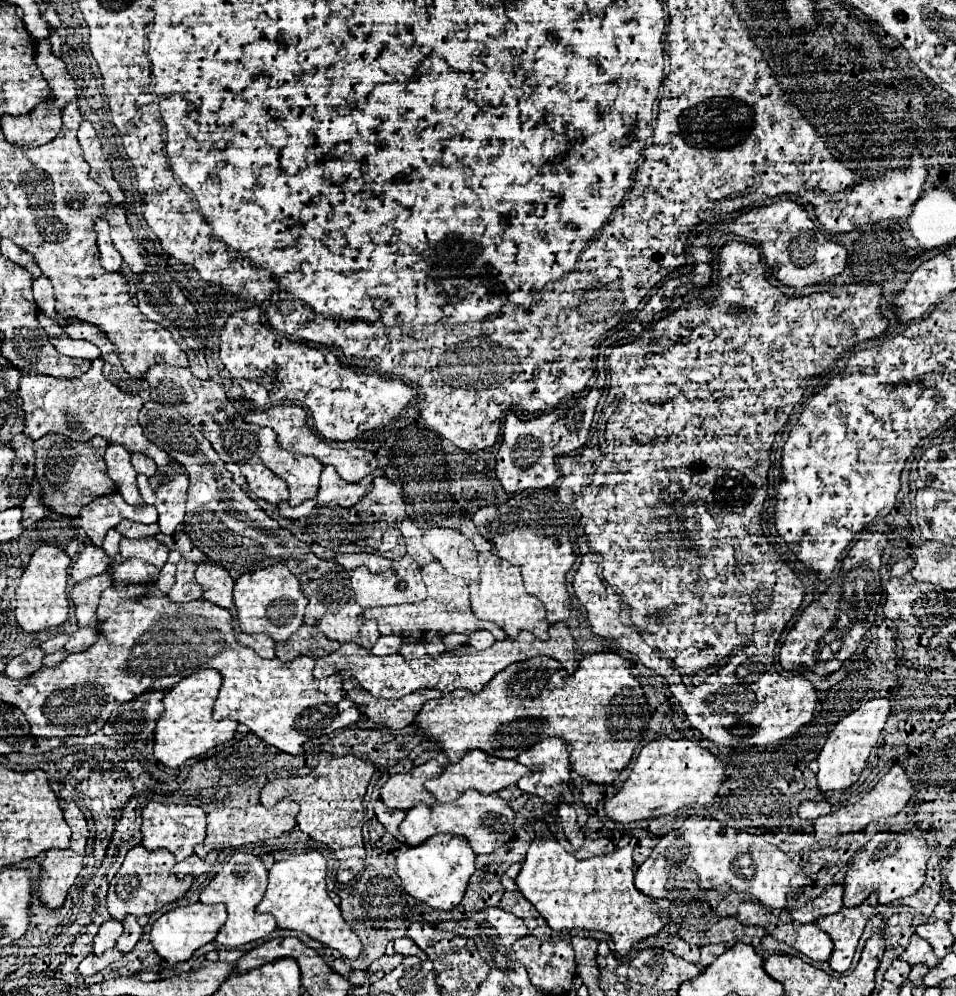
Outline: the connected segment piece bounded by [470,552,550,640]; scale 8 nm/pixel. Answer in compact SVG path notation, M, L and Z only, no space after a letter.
M492 552L478 554L478 564L480 564L480 576L470 582L470 608L474 616L498 624L508 636L518 636L518 632L526 630L534 634L538 640L546 640L550 628L546 620L546 608L536 596L524 590L520 568L502 562Z

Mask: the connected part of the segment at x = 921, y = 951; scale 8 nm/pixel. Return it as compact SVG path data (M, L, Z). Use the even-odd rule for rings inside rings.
M912 934L910 944L906 946L906 950L900 954L900 960L906 960L908 964L918 964L924 962L930 968L938 964L938 958L934 956L934 950L930 948L930 942L922 940L918 934Z

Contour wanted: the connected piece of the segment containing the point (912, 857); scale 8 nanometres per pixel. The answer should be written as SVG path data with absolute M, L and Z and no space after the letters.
M878 832L864 848L854 852L848 862L848 872L844 878L844 906L858 906L868 898L870 892L878 892L880 904L890 904L898 898L914 894L926 880L926 862L930 850L924 838L898 832Z

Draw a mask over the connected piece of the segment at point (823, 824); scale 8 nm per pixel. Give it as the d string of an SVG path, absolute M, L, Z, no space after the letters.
M894 764L886 776L882 776L882 780L866 794L868 798L864 798L862 802L858 804L850 804L850 806L840 806L836 812L828 814L828 816L820 816L818 820L814 820L814 834L820 838L820 840L830 840L838 834L844 834L844 832L860 832L864 830L870 822L882 818L882 816L890 816L890 814L898 814L906 804L908 800L912 798L914 794L914 786L912 782L908 780L906 772Z

